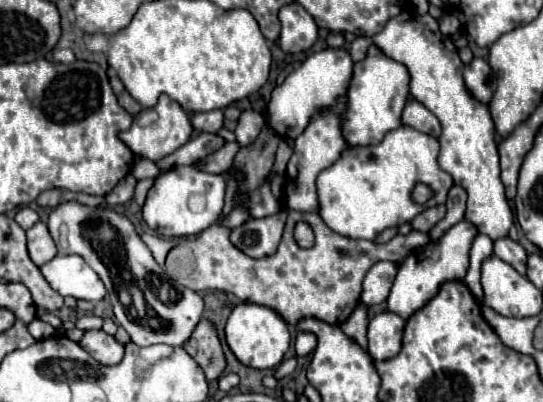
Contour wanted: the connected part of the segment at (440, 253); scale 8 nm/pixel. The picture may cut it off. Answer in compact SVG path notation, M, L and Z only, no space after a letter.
M461 221L461 223L453 225L435 245L425 245L425 247L417 249L417 255L411 253L399 265L399 273L395 277L393 289L387 299L389 311L397 313L403 319L409 319L417 309L421 309L429 299L433 299L437 295L437 291L443 283L463 281L465 273L469 269L469 249L471 249L475 235L477 235L477 229L471 223Z

